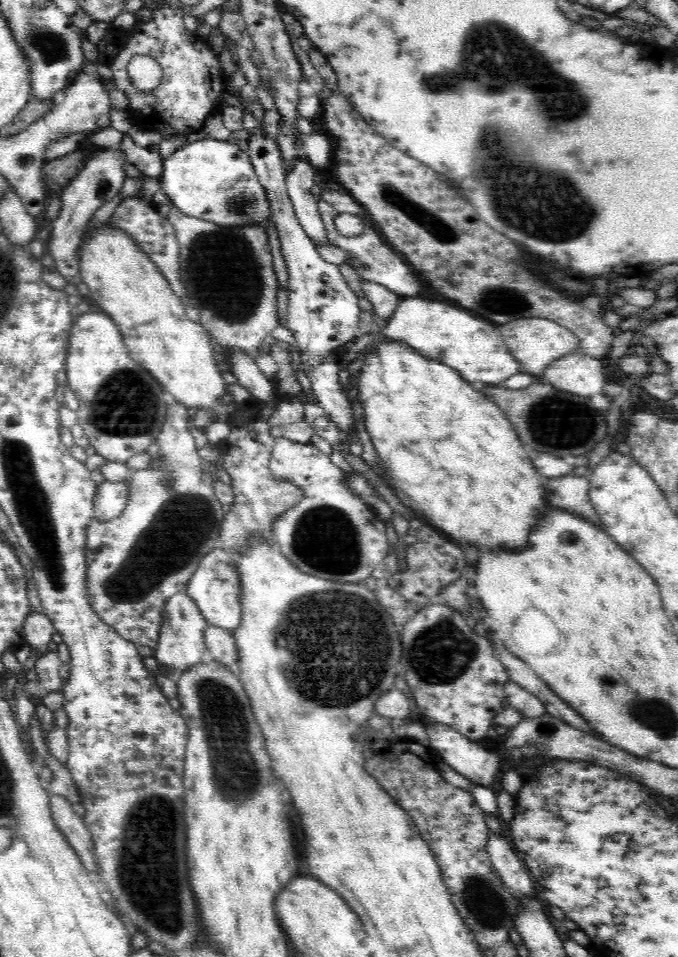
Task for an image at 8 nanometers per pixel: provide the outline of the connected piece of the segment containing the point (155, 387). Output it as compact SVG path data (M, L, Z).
M86 312L75 318L62 380L79 399L79 426L97 454L110 462L127 463L132 456L154 447L167 422L164 388L130 356L111 315Z

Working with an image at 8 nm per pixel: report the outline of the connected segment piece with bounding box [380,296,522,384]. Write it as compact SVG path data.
M420 296L402 297L394 314L380 330L385 338L400 340L409 348L418 350L421 356L454 368L464 380L472 384L475 381L500 384L522 370L522 364L512 355L494 326L478 316L472 316L468 310L452 308L438 300L430 302L428 298Z

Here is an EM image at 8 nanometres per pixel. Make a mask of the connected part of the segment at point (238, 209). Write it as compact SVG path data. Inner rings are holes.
M214 138L189 140L180 149L164 159L164 172L157 179L160 190L170 199L182 213L194 215L222 225L224 227L238 226L252 221L268 221L271 216L270 203L266 190L259 183L250 155L236 145L235 139L228 141Z

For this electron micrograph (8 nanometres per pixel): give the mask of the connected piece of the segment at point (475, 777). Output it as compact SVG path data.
M428 722L425 725L425 729L430 741L429 749L436 757L454 768L458 774L468 777L472 786L491 786L494 782L494 776L498 774L498 769L500 768L500 758L494 752L488 751L488 749L485 750L476 741L466 738L457 730L444 724L439 724L439 722Z

